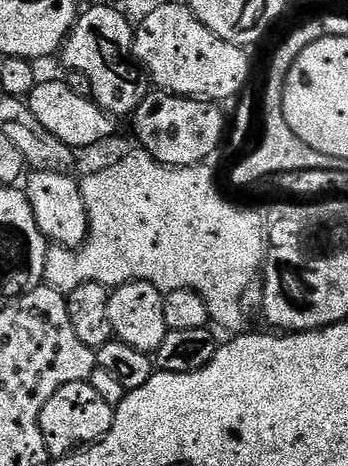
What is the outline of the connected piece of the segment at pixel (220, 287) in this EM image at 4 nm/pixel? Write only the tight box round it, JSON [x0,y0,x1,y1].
[43,152,267,332]

